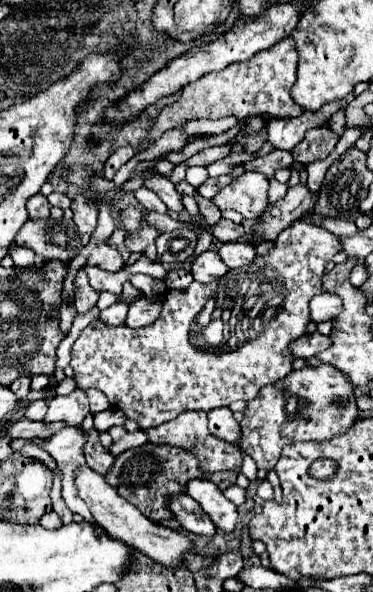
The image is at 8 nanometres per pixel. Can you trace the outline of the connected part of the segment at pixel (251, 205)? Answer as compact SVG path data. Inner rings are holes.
M245 173L217 191L213 203L219 211L233 209L245 219L257 219L267 209L267 187L269 181L263 173Z

